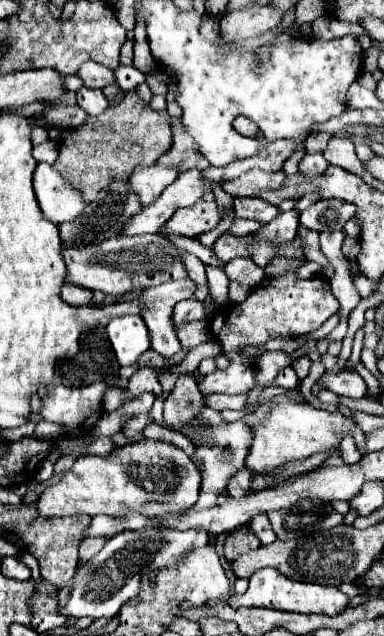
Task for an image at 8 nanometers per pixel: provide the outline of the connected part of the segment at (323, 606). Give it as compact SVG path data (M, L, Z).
M260 569L250 577L250 587L244 595L232 595L228 599L230 607L268 607L278 611L292 611L304 615L338 615L348 607L348 595L344 595L338 587L324 587L316 583L302 583L294 579L282 577L282 573L274 569Z

